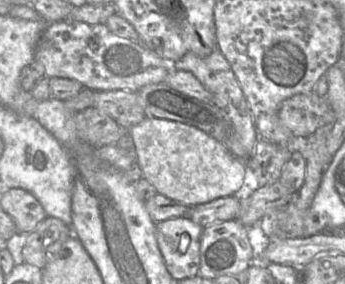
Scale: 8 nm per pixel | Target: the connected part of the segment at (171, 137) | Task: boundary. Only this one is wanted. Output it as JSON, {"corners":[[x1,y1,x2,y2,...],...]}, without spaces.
{"corners":[[146,117,130,129,134,141,136,161,142,171,142,177,148,180,158,194,166,196,188,207,207,203,220,197,239,195,251,182,247,177,247,168,242,160,234,157,219,141,204,131,178,121]]}

